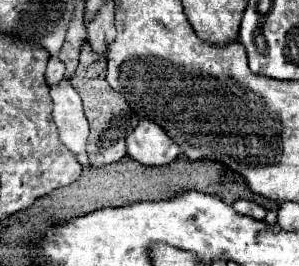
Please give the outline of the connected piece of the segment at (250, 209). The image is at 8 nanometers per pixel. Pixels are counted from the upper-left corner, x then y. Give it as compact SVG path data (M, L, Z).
M237 200L237 202L233 204L233 208L235 208L235 212L253 216L253 218L257 218L257 220L263 220L263 218L265 218L265 208L261 208L261 206L255 204L255 202L249 202L249 200Z

